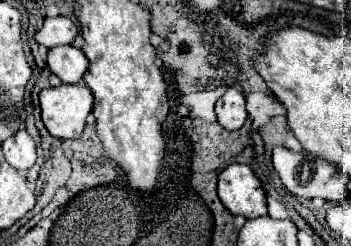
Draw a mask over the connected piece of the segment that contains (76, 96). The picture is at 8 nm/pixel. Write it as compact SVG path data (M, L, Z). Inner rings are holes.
M86 83L48 87L40 91L42 121L52 137L78 139L84 131L86 117L92 113L92 91Z

